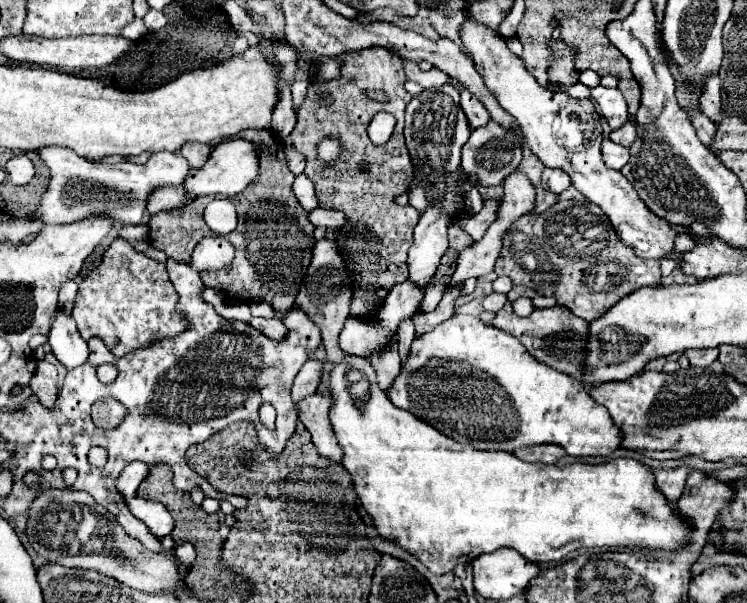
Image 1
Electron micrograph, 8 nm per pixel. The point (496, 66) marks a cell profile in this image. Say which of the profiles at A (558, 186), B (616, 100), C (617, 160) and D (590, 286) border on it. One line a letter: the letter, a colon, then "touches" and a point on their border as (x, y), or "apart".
A: touches (561, 170)
B: touches (597, 107)
C: touches (603, 158)
D: touches (618, 235)

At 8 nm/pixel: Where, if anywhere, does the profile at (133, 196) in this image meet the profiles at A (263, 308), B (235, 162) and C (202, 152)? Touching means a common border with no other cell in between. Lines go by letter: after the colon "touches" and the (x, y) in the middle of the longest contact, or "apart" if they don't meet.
A: apart
B: touches (185, 176)
C: touches (185, 158)

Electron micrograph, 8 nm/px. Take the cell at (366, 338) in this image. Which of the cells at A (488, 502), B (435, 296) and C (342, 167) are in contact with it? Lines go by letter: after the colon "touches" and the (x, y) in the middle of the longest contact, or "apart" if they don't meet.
A: touches (356, 355)
B: touches (421, 300)
C: touches (389, 288)

